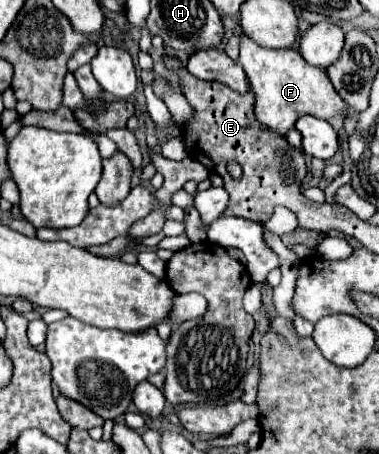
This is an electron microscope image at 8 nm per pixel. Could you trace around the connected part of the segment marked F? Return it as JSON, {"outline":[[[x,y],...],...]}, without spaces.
{"outline":[[[241,33],[241,57],[251,91],[255,93],[255,115],[259,123],[265,123],[271,131],[287,133],[295,121],[303,115],[312,115],[320,119],[345,117],[347,105],[331,85],[327,73],[309,65],[297,49],[265,49],[259,47],[253,39]]]}

